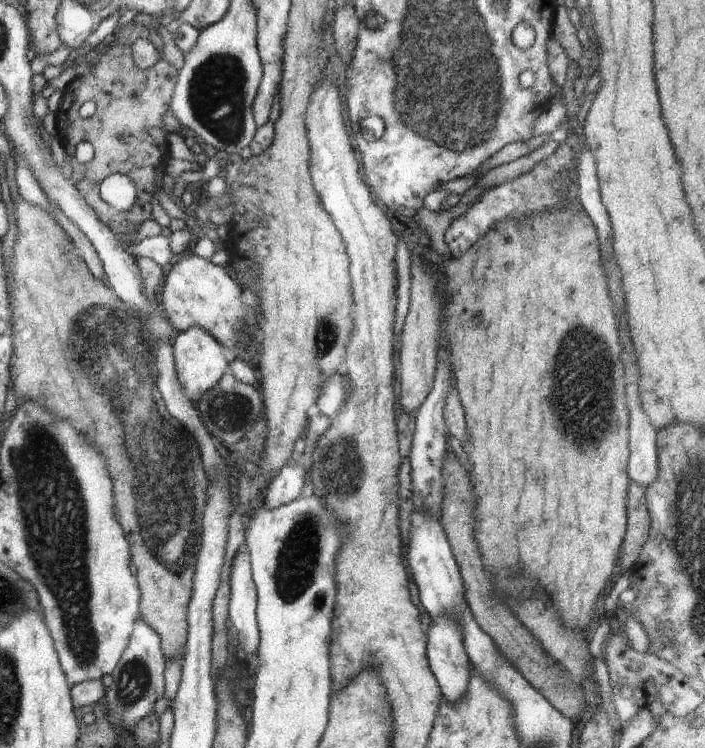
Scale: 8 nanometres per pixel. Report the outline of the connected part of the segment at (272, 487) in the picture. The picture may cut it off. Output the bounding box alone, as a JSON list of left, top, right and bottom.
[264,462,307,510]

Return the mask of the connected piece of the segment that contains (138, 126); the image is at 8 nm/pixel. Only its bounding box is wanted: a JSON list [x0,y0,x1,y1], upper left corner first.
[55,19,179,247]

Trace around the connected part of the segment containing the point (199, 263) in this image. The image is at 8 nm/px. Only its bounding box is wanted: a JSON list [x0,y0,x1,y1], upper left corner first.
[160,250,246,356]

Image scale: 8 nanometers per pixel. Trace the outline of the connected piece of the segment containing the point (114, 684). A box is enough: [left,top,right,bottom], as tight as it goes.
[103,616,166,732]

